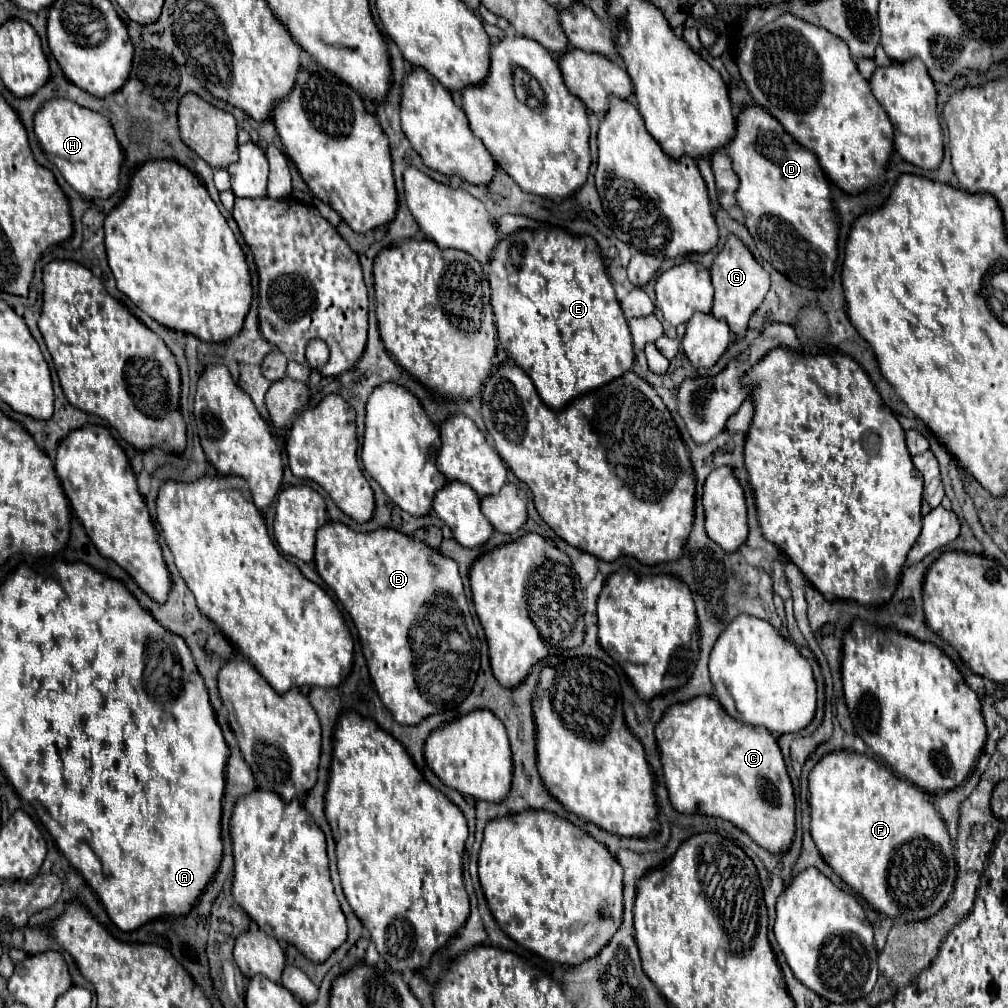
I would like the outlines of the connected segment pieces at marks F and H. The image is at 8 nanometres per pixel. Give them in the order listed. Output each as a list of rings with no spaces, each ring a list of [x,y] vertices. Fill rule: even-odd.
[[[848,750],[824,754],[810,772],[810,832],[824,862],[874,910],[888,918],[926,920],[936,914],[956,882],[954,844],[934,804],[876,760]]]
[[[48,100],[34,118],[34,132],[48,160],[60,170],[64,180],[84,198],[110,198],[120,186],[122,148],[116,148],[116,136],[106,116],[82,108],[70,100]]]

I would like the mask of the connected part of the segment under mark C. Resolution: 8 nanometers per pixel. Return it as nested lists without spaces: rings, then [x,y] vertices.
[[[696,696],[694,700],[684,702],[684,704],[676,704],[676,706],[672,706],[666,712],[666,716],[662,718],[662,722],[656,726],[656,740],[658,740],[658,748],[660,748],[660,758],[662,758],[662,766],[664,766],[664,778],[666,778],[670,802],[672,802],[672,806],[678,812],[682,812],[682,814],[694,814],[694,812],[698,812],[698,814],[704,814],[704,816],[714,816],[714,818],[728,820],[734,826],[738,826],[742,832],[746,832],[758,846],[762,846],[764,850],[768,850],[772,854],[786,852],[790,848],[792,838],[794,838],[794,830],[796,830],[796,826],[794,826],[794,788],[792,788],[792,782],[790,782],[790,776],[788,776],[782,752],[780,752],[780,746],[778,746],[776,738],[766,728],[748,726],[744,722],[738,722],[732,716],[724,714],[724,710],[722,710],[722,716],[720,716],[720,704],[714,698]]]

